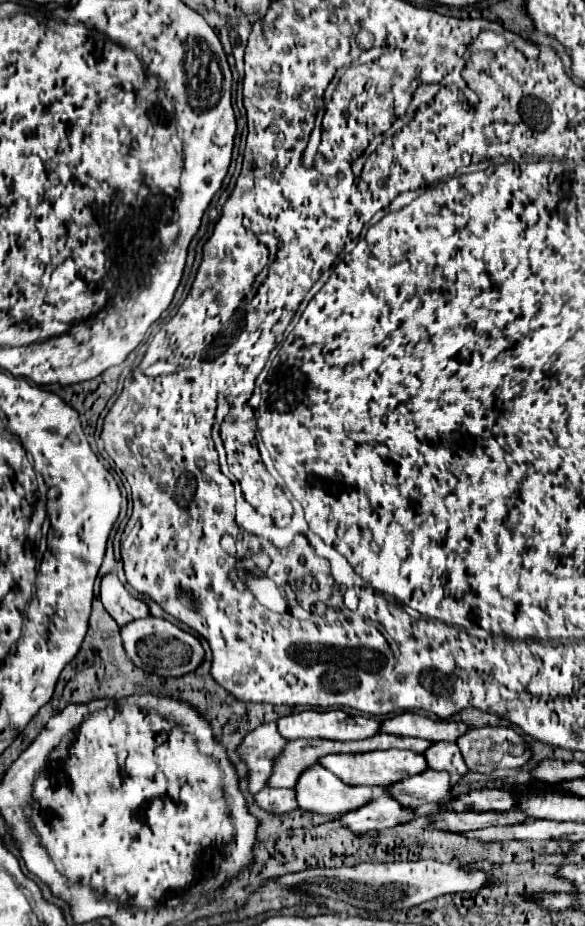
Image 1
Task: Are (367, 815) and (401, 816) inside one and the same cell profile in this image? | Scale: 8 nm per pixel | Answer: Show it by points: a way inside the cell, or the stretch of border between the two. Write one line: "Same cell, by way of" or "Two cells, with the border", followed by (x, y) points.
Same cell, by way of (383, 809)

